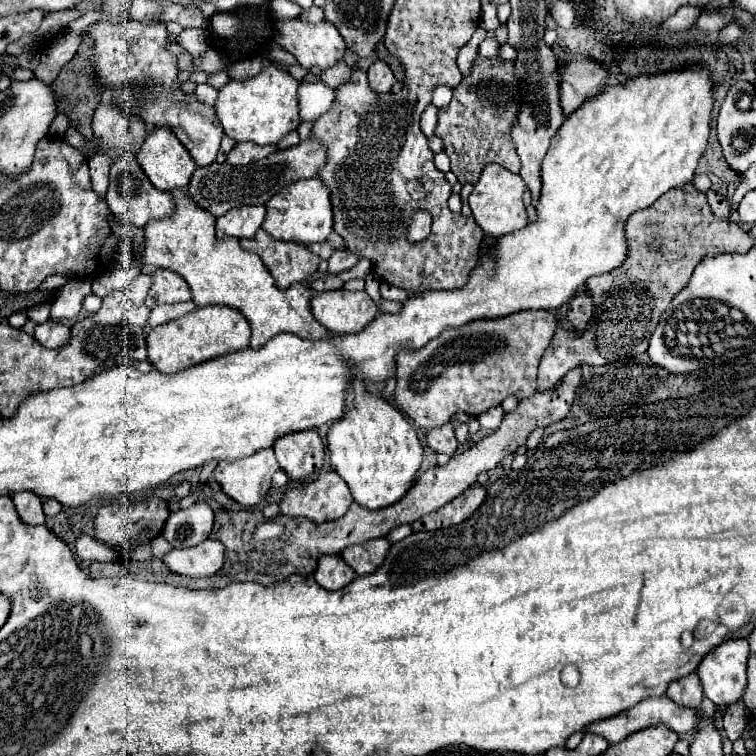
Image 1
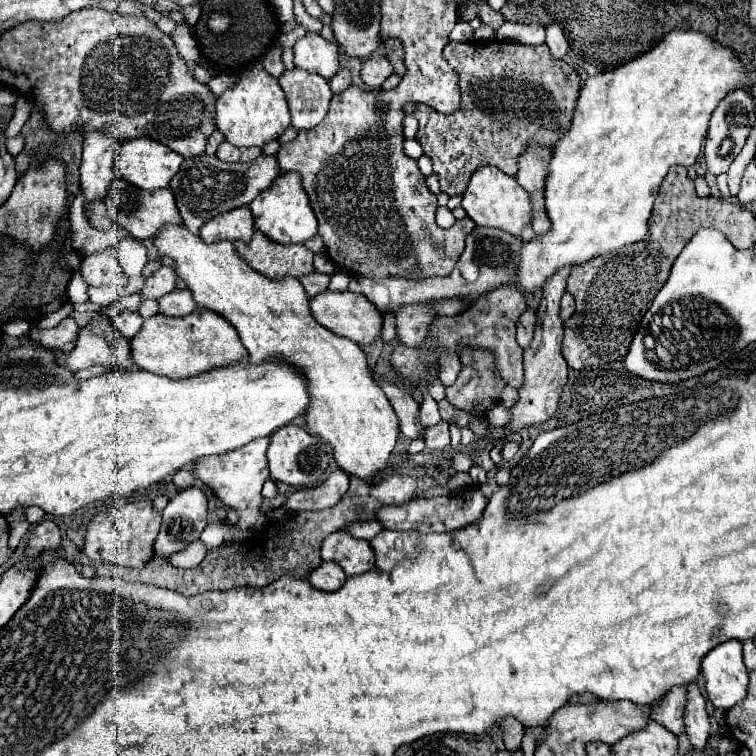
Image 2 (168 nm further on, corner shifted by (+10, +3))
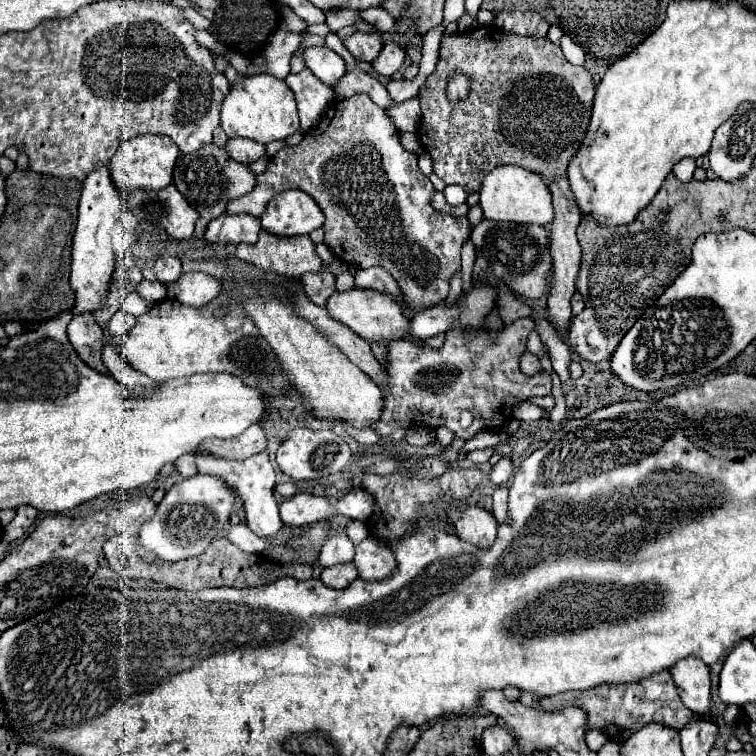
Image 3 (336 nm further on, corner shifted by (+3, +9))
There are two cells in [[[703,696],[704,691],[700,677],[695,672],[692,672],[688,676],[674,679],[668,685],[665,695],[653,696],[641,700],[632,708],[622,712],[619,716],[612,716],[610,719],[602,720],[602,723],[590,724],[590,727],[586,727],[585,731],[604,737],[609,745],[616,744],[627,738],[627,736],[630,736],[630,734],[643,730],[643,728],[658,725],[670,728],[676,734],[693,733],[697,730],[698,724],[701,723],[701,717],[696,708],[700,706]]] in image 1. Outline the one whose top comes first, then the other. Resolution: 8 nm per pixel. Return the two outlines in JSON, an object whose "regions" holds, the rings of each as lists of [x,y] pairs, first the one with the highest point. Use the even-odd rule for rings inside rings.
{"regions":[[[[692,672],[688,676],[674,679],[668,685],[665,695],[669,695],[669,698],[674,699],[676,704],[697,708],[704,696],[700,677]]],[[[663,695],[641,700],[619,716],[612,716],[610,719],[602,720],[602,723],[590,724],[590,727],[586,727],[585,731],[604,737],[611,745],[624,740],[634,732],[643,730],[643,728],[663,725],[663,727],[670,728],[671,731],[676,732],[676,734],[686,734],[695,732],[699,723],[701,723],[701,717],[696,708],[681,706],[676,704],[674,699],[669,698],[669,695]]]]}

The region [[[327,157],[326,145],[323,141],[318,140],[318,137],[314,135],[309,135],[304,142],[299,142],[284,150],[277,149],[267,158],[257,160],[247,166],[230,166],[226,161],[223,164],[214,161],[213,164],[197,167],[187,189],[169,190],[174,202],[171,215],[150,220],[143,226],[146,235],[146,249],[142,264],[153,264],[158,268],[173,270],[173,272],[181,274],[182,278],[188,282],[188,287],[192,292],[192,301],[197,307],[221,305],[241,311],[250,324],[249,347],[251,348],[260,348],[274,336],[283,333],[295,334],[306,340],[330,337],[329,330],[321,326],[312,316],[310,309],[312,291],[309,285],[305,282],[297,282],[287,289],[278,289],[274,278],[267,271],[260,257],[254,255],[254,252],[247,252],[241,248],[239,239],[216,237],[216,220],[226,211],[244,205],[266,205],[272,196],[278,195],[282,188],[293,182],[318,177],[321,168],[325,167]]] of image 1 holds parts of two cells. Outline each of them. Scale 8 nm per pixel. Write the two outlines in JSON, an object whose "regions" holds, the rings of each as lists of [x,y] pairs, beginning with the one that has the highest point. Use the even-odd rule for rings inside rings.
{"regions":[[[[309,135],[304,142],[299,142],[295,146],[277,149],[267,158],[257,160],[247,166],[230,166],[226,161],[197,167],[192,174],[187,191],[196,204],[208,210],[211,215],[218,219],[226,211],[244,205],[266,205],[272,196],[278,195],[282,188],[305,180],[307,178],[318,177],[321,168],[327,162],[327,149],[323,141],[318,137]]],[[[175,188],[169,190],[174,206],[171,215],[160,219],[150,220],[143,226],[146,235],[146,249],[142,264],[153,264],[158,268],[173,270],[181,274],[188,282],[192,292],[192,301],[197,307],[221,305],[235,308],[243,313],[250,324],[251,340],[249,347],[257,349],[262,347],[278,334],[289,333],[306,340],[316,340],[330,337],[331,333],[314,319],[310,309],[312,295],[311,287],[305,282],[297,282],[287,289],[278,289],[274,278],[267,271],[259,256],[254,252],[247,252],[241,248],[239,239],[216,237],[216,218],[208,210],[192,200],[187,189]]]]}

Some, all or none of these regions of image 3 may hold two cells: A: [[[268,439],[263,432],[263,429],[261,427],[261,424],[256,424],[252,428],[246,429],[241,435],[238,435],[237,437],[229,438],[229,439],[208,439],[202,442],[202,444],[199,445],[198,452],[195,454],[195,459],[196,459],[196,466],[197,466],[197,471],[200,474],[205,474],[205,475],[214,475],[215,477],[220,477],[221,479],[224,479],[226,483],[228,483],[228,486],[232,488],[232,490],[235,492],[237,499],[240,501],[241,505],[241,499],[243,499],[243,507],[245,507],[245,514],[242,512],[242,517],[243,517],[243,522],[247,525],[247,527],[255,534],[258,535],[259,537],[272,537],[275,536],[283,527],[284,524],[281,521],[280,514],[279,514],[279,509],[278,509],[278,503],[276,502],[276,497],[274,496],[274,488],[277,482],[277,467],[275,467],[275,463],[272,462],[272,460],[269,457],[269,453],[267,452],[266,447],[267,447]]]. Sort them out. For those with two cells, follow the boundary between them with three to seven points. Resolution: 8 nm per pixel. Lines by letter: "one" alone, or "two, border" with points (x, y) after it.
A: two, border (264, 450), (241, 459), (223, 458), (211, 452), (198, 452)

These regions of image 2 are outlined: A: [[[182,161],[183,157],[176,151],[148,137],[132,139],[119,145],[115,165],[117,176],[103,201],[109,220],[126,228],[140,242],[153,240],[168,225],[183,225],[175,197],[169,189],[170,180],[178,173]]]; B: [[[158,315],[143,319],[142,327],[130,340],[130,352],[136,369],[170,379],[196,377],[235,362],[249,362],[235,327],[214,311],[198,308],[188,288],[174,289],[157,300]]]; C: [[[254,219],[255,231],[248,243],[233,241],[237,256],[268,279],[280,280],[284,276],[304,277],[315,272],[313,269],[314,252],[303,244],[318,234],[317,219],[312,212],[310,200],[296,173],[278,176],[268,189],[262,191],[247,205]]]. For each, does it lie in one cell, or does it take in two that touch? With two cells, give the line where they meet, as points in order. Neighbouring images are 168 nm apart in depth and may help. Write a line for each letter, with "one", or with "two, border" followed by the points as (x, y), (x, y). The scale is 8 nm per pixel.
A: two, border (117, 176), (149, 191), (159, 190), (163, 187), (168, 188)
B: two, border (197, 308), (179, 317), (159, 313)
C: two, border (255, 230), (263, 232), (276, 242), (300, 242), (302, 244)

